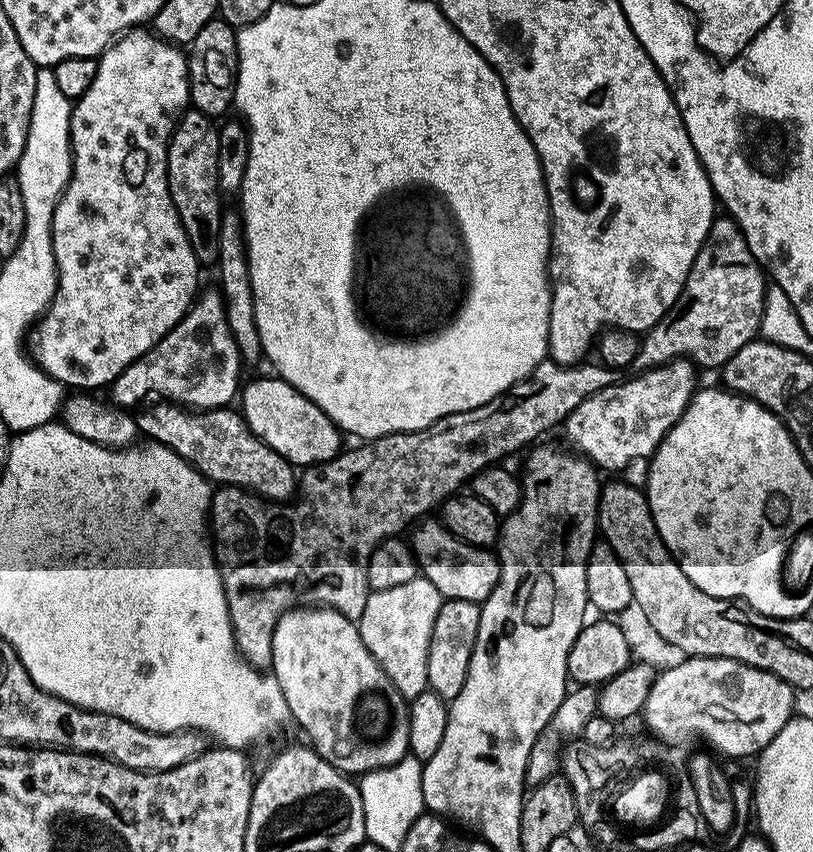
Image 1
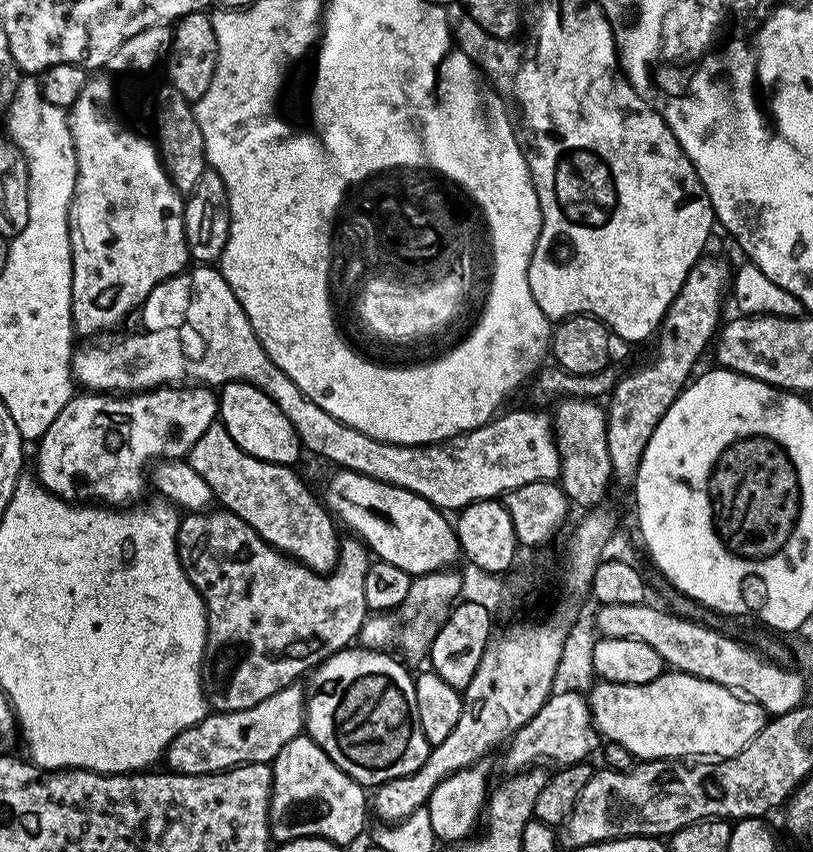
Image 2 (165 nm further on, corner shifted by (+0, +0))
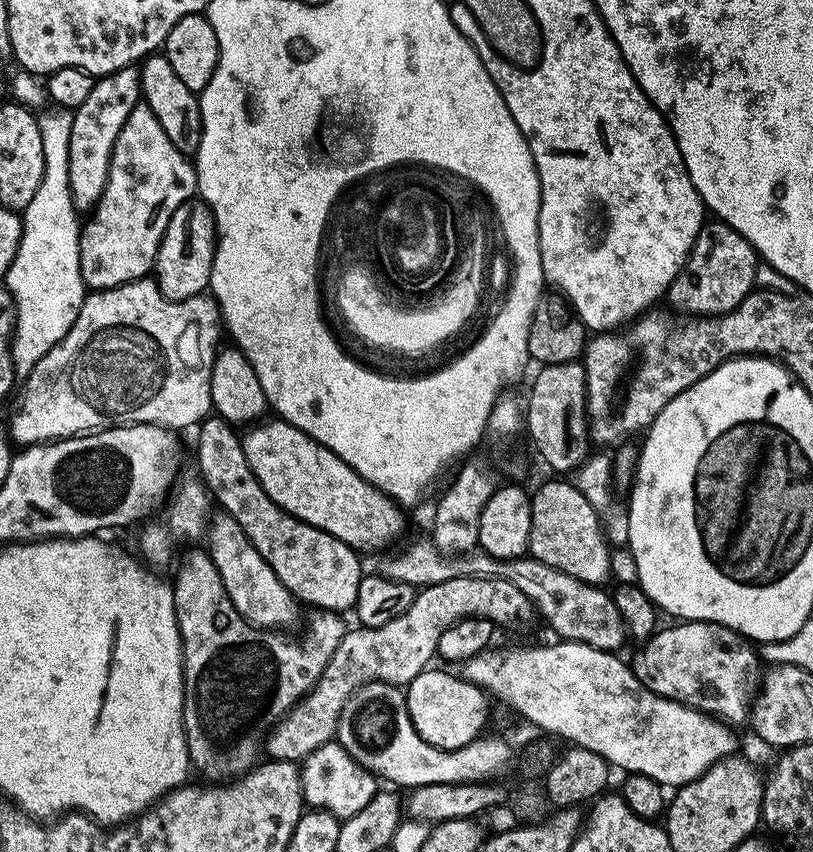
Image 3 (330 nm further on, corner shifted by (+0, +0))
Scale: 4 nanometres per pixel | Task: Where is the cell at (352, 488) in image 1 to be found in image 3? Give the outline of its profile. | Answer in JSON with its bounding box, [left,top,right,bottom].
[172,546,346,784]

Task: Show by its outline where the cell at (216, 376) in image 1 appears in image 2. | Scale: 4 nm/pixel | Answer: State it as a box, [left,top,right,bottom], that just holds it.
[35,386,218,506]

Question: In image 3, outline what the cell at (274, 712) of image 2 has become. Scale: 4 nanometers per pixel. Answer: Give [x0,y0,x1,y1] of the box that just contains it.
[266,576,534,762]

